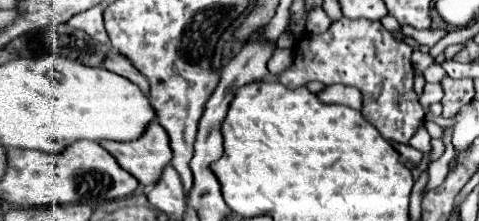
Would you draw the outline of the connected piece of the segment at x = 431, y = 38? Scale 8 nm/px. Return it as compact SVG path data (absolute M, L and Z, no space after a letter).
M401 27L403 35L405 37L411 37L415 39L419 45L427 45L427 47L433 47L439 39L445 37L445 31L433 31L433 29L427 29L427 31L417 31L417 29L411 29L411 27Z

